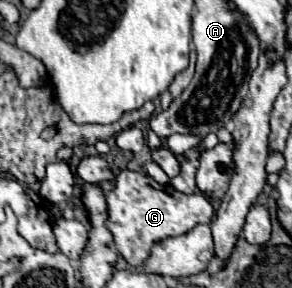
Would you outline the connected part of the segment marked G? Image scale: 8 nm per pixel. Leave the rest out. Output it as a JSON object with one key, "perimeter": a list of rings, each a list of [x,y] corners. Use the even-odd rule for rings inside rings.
{"perimeter":[[[121,171],[116,177],[114,189],[106,195],[107,224],[114,238],[115,251],[135,269],[141,269],[151,255],[151,247],[173,235],[183,235],[199,223],[209,223],[213,207],[199,191],[183,195],[171,185],[161,185],[145,173]]]}

